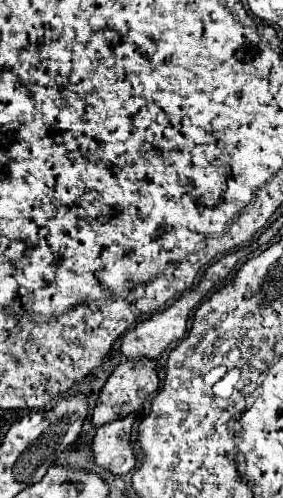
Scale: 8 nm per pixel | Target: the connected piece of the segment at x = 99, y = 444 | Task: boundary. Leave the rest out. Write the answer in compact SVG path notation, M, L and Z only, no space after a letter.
M130 414L130 418L108 422L106 426L100 426L96 430L96 436L92 442L92 462L98 468L112 472L114 476L128 474L134 468L136 460L130 446L132 422L134 422L134 416Z

